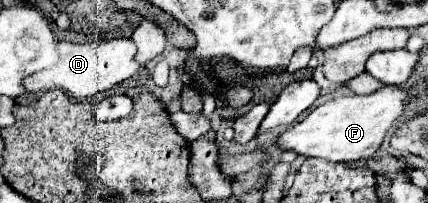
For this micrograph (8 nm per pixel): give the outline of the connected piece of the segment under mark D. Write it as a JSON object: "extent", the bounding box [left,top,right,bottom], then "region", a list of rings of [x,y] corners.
{"extent":[22,39,142,101],"region":[[[110,39],[102,43],[58,43],[58,61],[46,69],[32,73],[22,81],[24,91],[36,93],[36,91],[50,91],[50,89],[62,89],[70,99],[74,101],[86,101],[94,97],[96,93],[104,93],[124,79],[132,77],[134,71],[138,71],[142,65],[134,59],[136,47],[130,39]]]}

